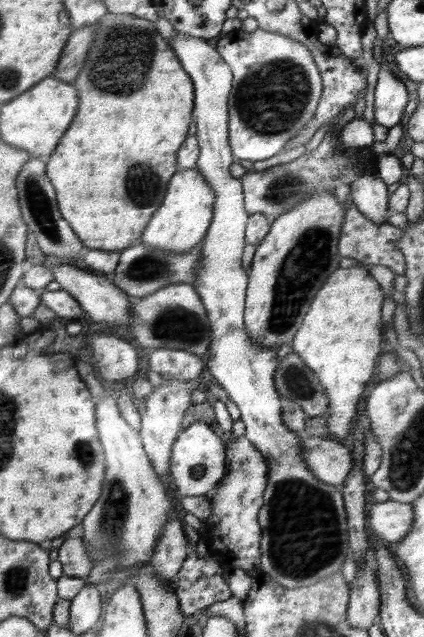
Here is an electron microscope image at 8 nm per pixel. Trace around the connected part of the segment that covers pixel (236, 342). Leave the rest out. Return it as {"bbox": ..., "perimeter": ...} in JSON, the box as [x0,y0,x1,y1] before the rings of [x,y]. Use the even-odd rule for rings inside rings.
{"bbox":[171,33,349,589],"perimeter":[[[175,33],[175,37],[171,41],[171,45],[178,50],[178,57],[181,59],[183,69],[186,70],[190,77],[195,82],[195,137],[199,141],[199,157],[197,158],[196,169],[206,178],[206,181],[210,183],[211,189],[215,191],[217,195],[216,205],[214,208],[214,219],[213,223],[210,225],[209,231],[206,233],[206,238],[201,242],[202,252],[201,252],[201,266],[197,268],[197,282],[193,284],[195,289],[199,293],[199,297],[202,301],[203,307],[206,309],[208,319],[210,319],[210,325],[212,330],[212,343],[210,351],[207,355],[207,367],[209,373],[217,380],[217,384],[221,388],[225,389],[226,393],[230,397],[231,401],[237,404],[240,409],[240,419],[245,423],[245,436],[262,452],[263,457],[270,466],[270,483],[266,487],[265,493],[265,503],[261,511],[258,513],[258,522],[262,526],[262,541],[261,541],[261,556],[262,556],[262,571],[269,574],[269,577],[273,581],[279,582],[279,585],[286,586],[289,589],[310,586],[319,580],[323,580],[325,576],[335,575],[335,572],[339,572],[343,561],[347,559],[349,555],[349,547],[347,547],[347,517],[345,517],[345,509],[343,509],[343,499],[341,499],[341,491],[335,491],[336,486],[329,483],[319,481],[317,477],[311,472],[310,466],[307,465],[307,461],[301,455],[301,441],[299,441],[299,447],[297,447],[297,437],[295,437],[295,431],[287,426],[285,421],[281,421],[281,403],[279,403],[279,393],[276,389],[274,381],[274,373],[277,370],[277,352],[269,346],[261,346],[255,344],[255,341],[251,340],[250,332],[246,329],[245,324],[245,289],[247,289],[247,271],[243,269],[241,265],[241,253],[243,253],[243,247],[245,247],[245,241],[243,241],[243,233],[245,231],[245,225],[247,225],[247,219],[249,214],[247,213],[246,207],[243,207],[243,181],[242,178],[236,178],[230,173],[230,168],[234,165],[235,159],[233,156],[233,150],[230,146],[230,136],[229,136],[229,99],[230,92],[233,91],[233,70],[230,65],[227,65],[226,60],[221,56],[217,49],[213,48],[208,44],[207,40],[202,38],[193,38],[183,36],[183,33]]]}

